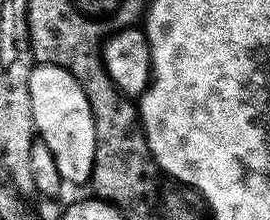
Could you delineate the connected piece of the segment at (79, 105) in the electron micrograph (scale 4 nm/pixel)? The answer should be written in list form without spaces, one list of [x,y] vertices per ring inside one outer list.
[[[33,64],[30,71],[30,103],[34,106],[34,123],[39,140],[50,147],[50,155],[54,155],[54,163],[58,163],[61,182],[80,185],[89,180],[94,167],[94,119],[90,111],[90,103],[86,103],[86,95],[82,87],[62,67]]]

